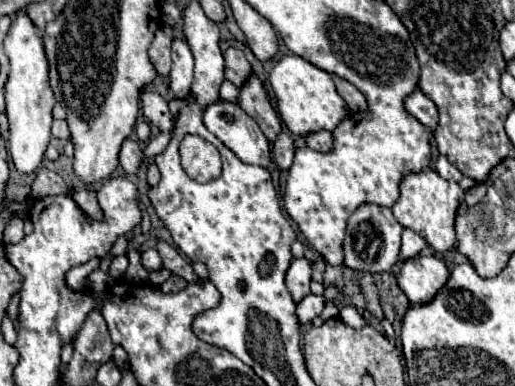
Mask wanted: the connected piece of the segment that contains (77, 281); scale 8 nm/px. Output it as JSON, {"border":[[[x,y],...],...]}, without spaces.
{"border":[[[90,259],[88,263],[70,269],[70,271],[66,273],[66,283],[68,283],[68,287],[72,287],[74,291],[84,291],[88,273],[92,273],[94,269],[98,269],[98,265],[100,265],[100,259]]]}

